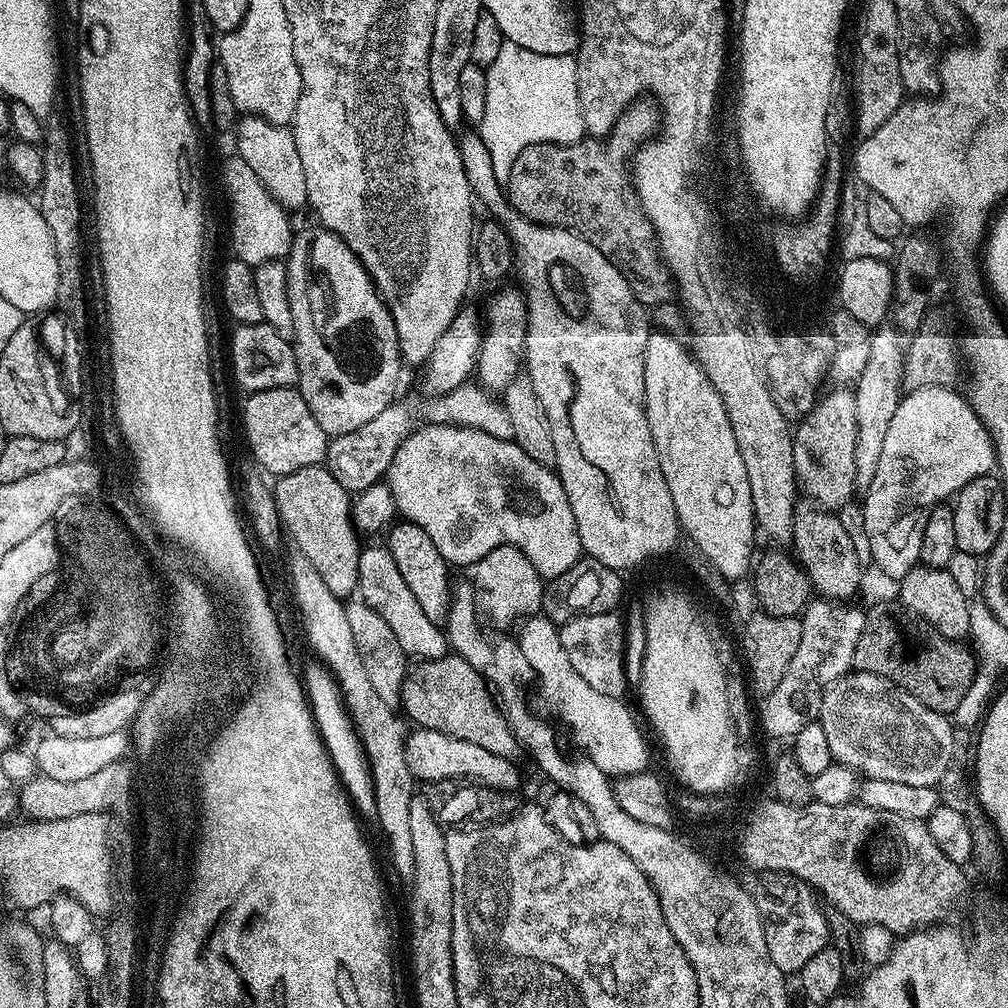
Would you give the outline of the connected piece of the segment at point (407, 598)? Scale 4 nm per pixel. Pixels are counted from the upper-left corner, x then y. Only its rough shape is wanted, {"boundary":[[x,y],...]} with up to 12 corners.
{"boundary":[[365,547],[358,596],[385,619],[408,658],[449,655],[388,547]]}

